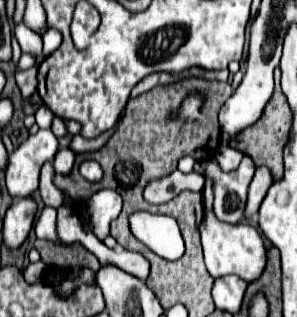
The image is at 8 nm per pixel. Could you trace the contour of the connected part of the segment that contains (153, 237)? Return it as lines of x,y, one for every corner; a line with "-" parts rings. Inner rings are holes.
137,211
129,215
129,227
135,239
167,261
177,261
185,252
179,225
169,215

